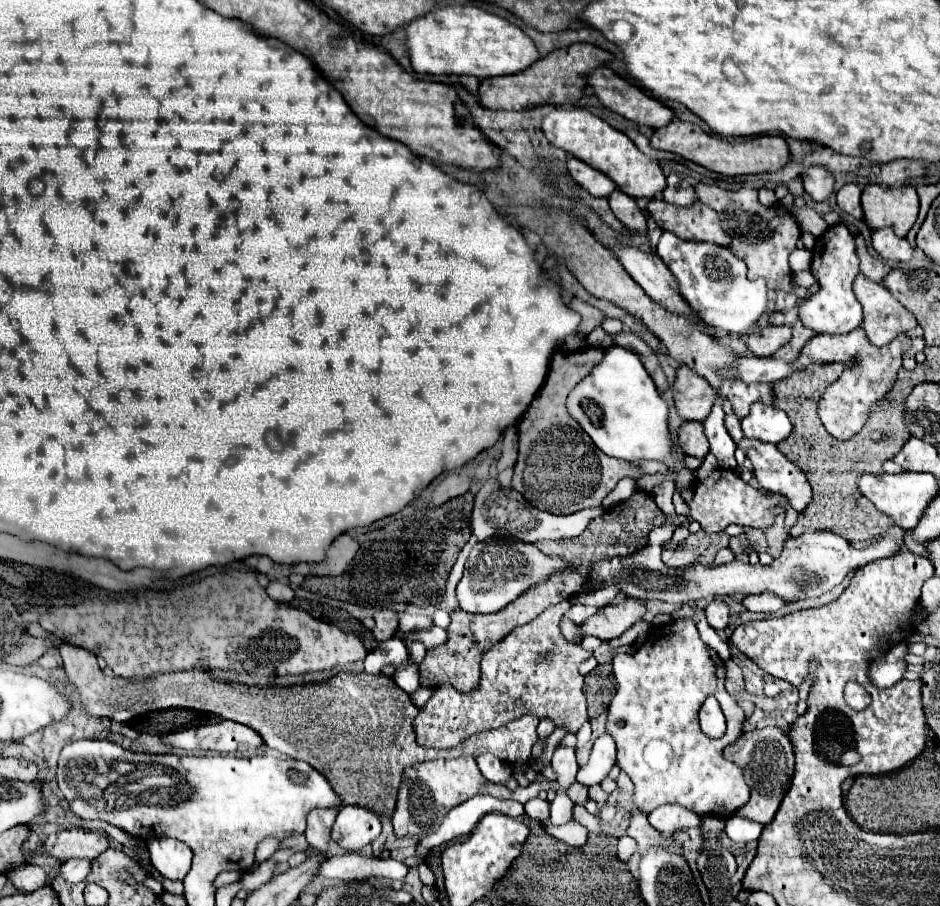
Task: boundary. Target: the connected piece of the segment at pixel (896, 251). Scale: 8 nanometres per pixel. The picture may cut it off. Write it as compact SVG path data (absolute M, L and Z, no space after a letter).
M891 228L873 230L873 248L885 260L901 260L907 262L913 256L913 248L905 238L899 238Z

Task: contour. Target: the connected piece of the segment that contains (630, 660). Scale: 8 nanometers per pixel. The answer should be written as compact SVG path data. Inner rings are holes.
M673 620L671 624L653 626L651 636L637 648L633 654L619 652L613 658L613 674L617 678L617 694L607 708L607 724L609 736L613 736L617 744L617 766L629 774L635 784L635 804L641 812L649 814L653 808L661 804L681 804L699 816L717 814L721 818L729 818L749 800L749 786L743 780L741 768L733 762L725 760L721 748L733 744L741 736L741 728L745 722L743 710L739 704L727 694L725 682L725 666L723 660L699 638L695 622ZM707 696L715 696L721 704L721 710L727 720L727 730L721 738L709 738L699 728L699 708Z

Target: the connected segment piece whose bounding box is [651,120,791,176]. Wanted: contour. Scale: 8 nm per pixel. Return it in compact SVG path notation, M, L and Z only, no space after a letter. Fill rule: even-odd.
M673 120L667 126L655 130L655 134L651 136L651 146L657 150L667 150L667 152L679 154L699 166L705 166L707 170L713 170L713 172L719 172L725 176L777 172L791 160L791 152L789 152L789 146L783 136L761 136L761 138L757 136L757 138L749 138L749 140L731 142L727 138L703 132L703 128L697 124L681 122L681 120Z

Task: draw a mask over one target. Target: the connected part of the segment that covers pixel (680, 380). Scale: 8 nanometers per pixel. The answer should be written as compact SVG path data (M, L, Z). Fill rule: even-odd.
M679 366L673 382L675 410L683 420L703 420L719 394L709 386L705 378L693 372L689 366Z

